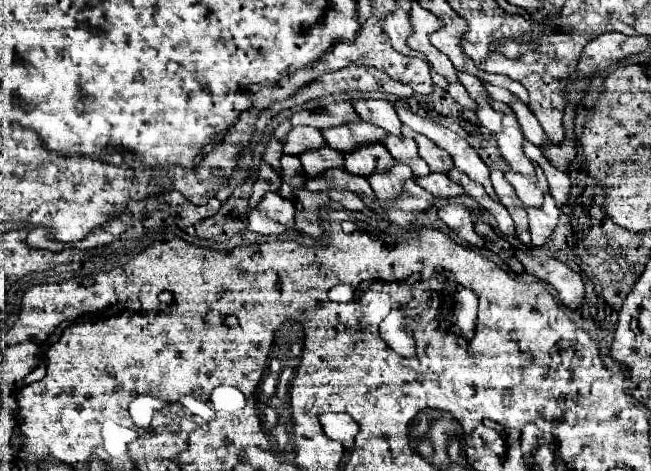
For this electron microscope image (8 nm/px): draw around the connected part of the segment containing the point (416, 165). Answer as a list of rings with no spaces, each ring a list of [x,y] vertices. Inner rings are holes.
[[[387,136],[387,140],[383,142],[383,146],[391,152],[391,156],[395,160],[399,160],[401,164],[411,166],[415,176],[427,176],[431,170],[427,166],[427,162],[417,154],[417,144],[415,140],[409,138],[397,138],[397,136]]]

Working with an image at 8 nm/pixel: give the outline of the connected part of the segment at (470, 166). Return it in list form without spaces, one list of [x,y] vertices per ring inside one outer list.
[[[397,106],[397,114],[401,116],[401,122],[409,128],[413,128],[415,132],[425,134],[429,140],[433,140],[439,148],[443,148],[445,152],[449,152],[449,156],[455,162],[455,168],[463,174],[467,174],[471,180],[475,180],[477,184],[481,184],[485,188],[485,192],[499,202],[493,186],[491,186],[491,178],[489,178],[489,168],[485,166],[485,162],[479,158],[479,154],[455,132],[451,132],[449,128],[443,128],[439,124],[431,124],[431,120],[423,120],[421,116],[411,116],[411,112],[407,112],[407,108]]]

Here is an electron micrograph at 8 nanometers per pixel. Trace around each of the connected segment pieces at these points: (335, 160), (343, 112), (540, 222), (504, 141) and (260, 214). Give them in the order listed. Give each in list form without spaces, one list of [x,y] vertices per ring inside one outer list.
[[[325,146],[325,148],[319,148],[315,152],[305,152],[303,156],[299,156],[301,164],[303,164],[303,170],[307,172],[309,178],[317,178],[321,176],[323,172],[327,170],[333,170],[333,168],[345,168],[343,164],[343,154],[341,152],[335,152],[333,148]]]
[[[335,102],[335,104],[327,104],[323,110],[313,110],[313,112],[303,110],[291,116],[293,126],[313,126],[317,130],[343,126],[351,122],[359,122],[359,116],[349,102]]]
[[[547,194],[545,204],[541,208],[527,208],[527,214],[529,214],[533,246],[541,248],[557,228],[559,208],[555,206],[555,200],[551,200],[551,194]]]
[[[493,102],[493,110],[505,114],[505,118],[503,118],[503,132],[495,134],[495,140],[499,144],[499,150],[501,150],[503,158],[509,162],[513,172],[519,172],[519,174],[531,178],[533,182],[537,182],[535,166],[523,152],[525,136],[521,132],[521,126],[519,126],[513,110],[507,108],[507,104],[501,104],[501,102]]]
[[[267,194],[257,210],[249,212],[249,230],[257,234],[283,234],[287,228],[295,228],[295,206],[291,200],[281,198],[279,194]]]

